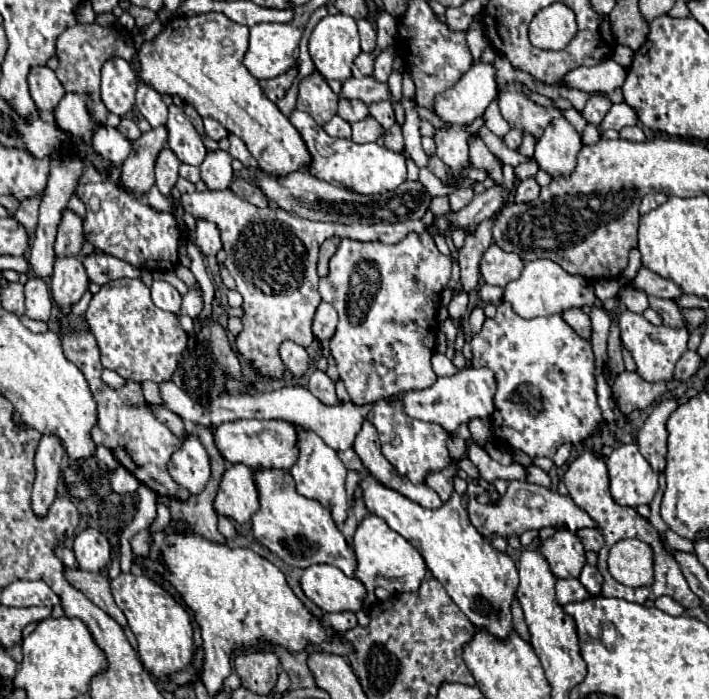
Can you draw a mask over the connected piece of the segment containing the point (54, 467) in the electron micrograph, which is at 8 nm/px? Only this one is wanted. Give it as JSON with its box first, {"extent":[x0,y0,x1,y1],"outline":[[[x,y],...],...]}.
{"extent":[33,435,63,515],"outline":[[[43,435],[41,443],[35,453],[35,469],[37,479],[33,485],[33,511],[37,515],[45,515],[53,499],[57,497],[57,481],[61,475],[61,461],[63,461],[63,447],[57,437]]]}

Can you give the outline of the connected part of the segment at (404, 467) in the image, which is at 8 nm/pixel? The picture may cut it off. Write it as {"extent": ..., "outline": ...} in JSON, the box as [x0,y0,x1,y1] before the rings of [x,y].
{"extent":[367,395,451,485],"outline":[[[393,395],[389,399],[377,401],[371,407],[367,421],[373,423],[377,429],[381,451],[387,457],[387,461],[399,471],[399,475],[407,477],[411,483],[421,485],[425,483],[429,473],[439,473],[451,465],[451,457],[447,449],[449,433],[437,423],[411,419],[403,409],[403,395]]]}

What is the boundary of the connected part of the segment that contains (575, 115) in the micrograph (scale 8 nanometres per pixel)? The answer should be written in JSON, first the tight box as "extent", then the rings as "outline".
{"extent":[563,107,587,135],"outline":[[[572,107],[572,108],[564,111],[563,115],[582,135],[583,131],[587,125],[587,122],[582,117],[581,113]]]}

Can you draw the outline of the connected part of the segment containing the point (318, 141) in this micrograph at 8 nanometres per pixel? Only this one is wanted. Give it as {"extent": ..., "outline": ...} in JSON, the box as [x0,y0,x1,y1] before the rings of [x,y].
{"extent":[289,109,407,195],"outline":[[[299,109],[291,111],[289,121],[301,133],[301,137],[305,139],[305,145],[309,147],[309,153],[313,155],[309,173],[317,179],[323,179],[333,185],[341,185],[341,187],[357,191],[361,195],[393,191],[407,179],[407,167],[405,167],[403,153],[395,153],[395,151],[387,149],[385,145],[377,145],[377,143],[359,145],[349,139],[333,139],[323,131],[323,127],[319,127],[313,121],[313,117],[309,117],[305,111],[299,111]]]}

